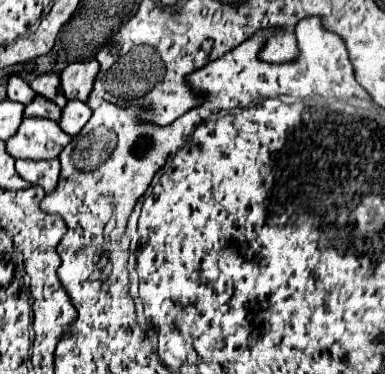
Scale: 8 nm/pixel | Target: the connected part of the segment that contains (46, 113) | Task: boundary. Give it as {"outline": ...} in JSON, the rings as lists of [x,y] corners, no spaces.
{"outline":[[[36,96],[26,108],[24,116],[34,116],[34,118],[50,118],[50,120],[60,120],[60,108],[52,104],[50,100],[44,100],[44,96]]]}

